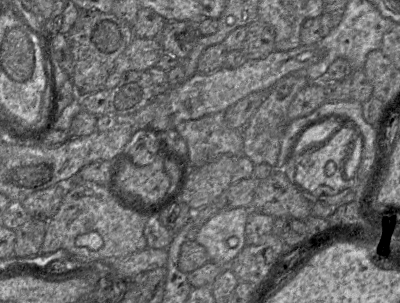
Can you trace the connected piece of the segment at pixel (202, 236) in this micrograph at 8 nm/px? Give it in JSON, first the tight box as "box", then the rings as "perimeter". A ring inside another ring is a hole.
{"box":[195,207,250,267],"perimeter":[[[244,207],[221,210],[198,228],[195,241],[206,249],[209,261],[229,267],[246,246],[245,228],[249,214],[250,209]]]}

